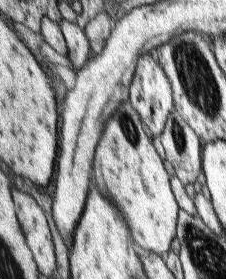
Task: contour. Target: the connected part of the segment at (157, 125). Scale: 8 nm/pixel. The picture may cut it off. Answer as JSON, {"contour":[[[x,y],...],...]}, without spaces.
{"contour":[[[152,54],[136,60],[128,99],[150,135],[159,136],[173,110],[173,99],[169,81]]]}

